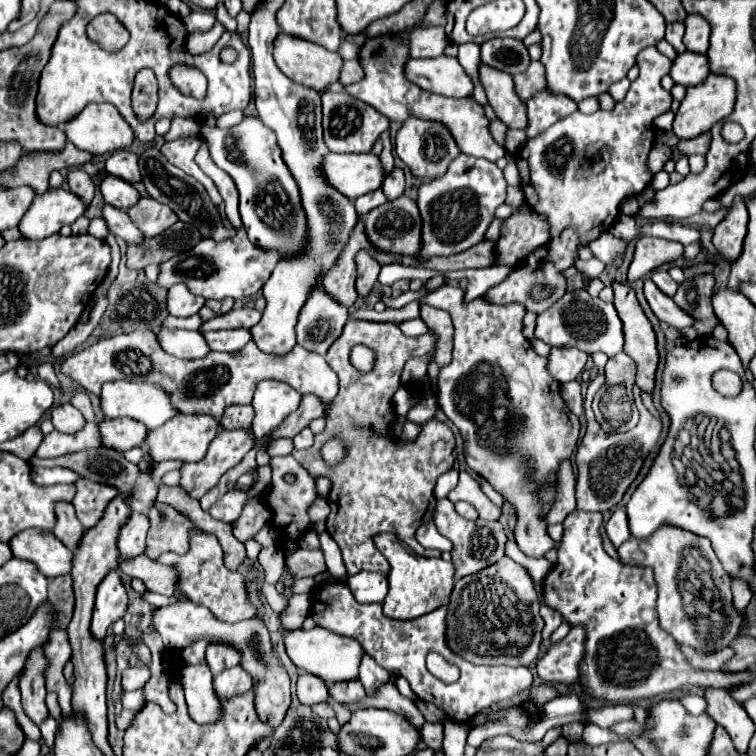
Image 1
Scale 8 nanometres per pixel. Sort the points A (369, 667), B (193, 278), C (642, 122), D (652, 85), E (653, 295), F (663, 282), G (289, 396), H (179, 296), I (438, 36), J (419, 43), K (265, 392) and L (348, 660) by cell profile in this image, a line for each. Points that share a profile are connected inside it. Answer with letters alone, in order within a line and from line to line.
A
B
C D
E
F
G K
H
I J
L

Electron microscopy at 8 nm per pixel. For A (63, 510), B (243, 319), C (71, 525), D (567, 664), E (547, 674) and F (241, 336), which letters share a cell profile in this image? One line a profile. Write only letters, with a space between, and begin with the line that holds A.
A C
B
D E
F

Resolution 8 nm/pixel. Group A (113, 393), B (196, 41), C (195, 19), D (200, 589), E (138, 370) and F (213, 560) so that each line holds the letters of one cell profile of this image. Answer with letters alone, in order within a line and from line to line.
A
B
C
D F
E

